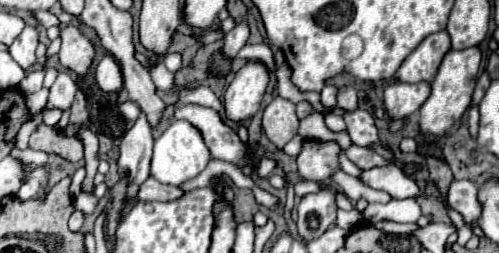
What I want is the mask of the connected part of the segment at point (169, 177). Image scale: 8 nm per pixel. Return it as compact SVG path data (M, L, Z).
M174 120L156 140L154 140L154 156L152 156L152 170L150 174L162 182L180 186L182 182L198 176L210 162L210 150L204 144L204 138L196 126L186 120Z

